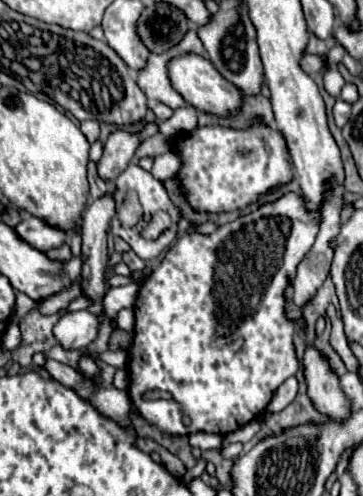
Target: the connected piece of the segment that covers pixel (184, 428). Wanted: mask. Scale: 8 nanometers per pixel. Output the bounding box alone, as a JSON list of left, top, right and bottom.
[127,194,317,436]

